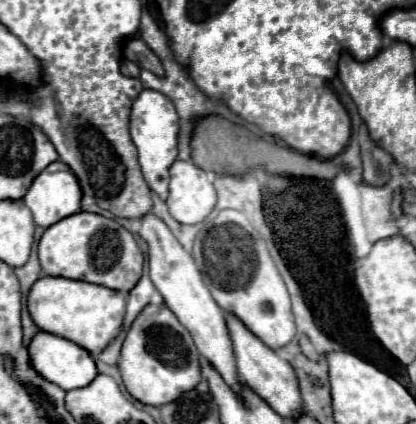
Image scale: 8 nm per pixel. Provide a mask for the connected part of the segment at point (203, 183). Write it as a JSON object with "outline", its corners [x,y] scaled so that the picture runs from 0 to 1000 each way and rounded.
{"outline":[[[423,377],[409,392],[409,462],[404,462],[399,481],[404,481],[409,505],[428,524],[438,524],[438,528],[476,528],[476,524],[486,524],[519,486],[519,448],[514,448],[514,434],[510,434],[500,406],[490,406],[486,396],[476,396],[457,377],[452,382]]]}

